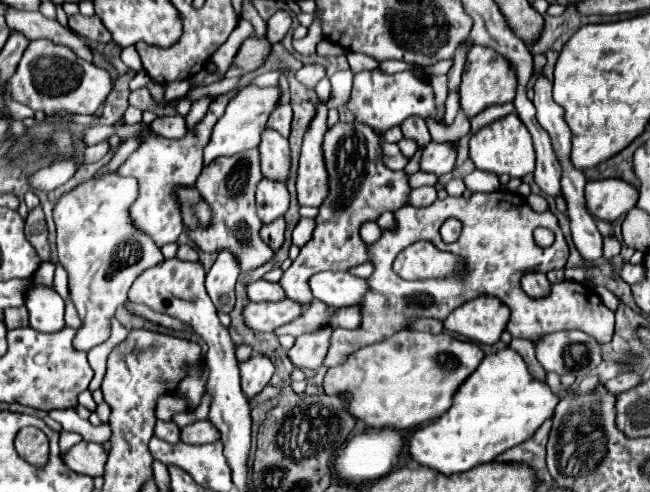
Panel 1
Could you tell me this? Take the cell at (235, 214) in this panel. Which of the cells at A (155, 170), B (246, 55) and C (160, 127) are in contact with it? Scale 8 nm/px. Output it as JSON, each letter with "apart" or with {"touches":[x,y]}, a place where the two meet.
{"A":{"touches":[199,174]},"B":"apart","C":"apart"}

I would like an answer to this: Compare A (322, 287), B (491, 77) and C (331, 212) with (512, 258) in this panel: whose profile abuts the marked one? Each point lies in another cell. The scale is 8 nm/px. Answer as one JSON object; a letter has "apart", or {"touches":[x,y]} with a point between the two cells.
{"A":{"touches":[366,291]},"B":"apart","C":{"touches":[367,253]}}

